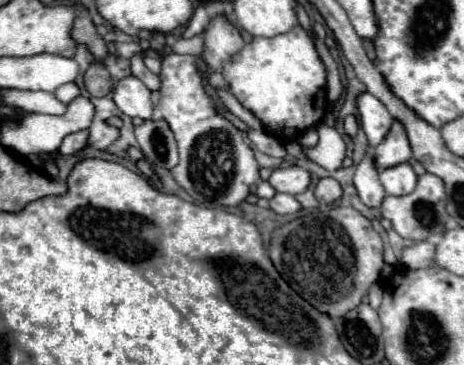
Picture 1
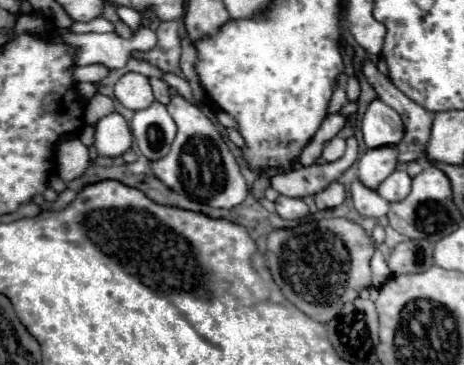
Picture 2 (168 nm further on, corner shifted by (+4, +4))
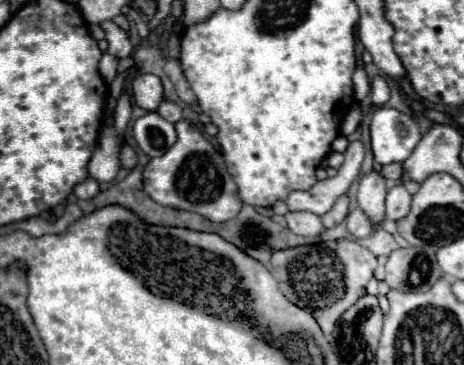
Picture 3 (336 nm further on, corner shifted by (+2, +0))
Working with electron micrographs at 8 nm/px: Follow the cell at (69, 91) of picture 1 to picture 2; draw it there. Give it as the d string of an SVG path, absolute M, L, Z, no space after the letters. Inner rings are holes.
M87 65L87 67L73 67L73 79L77 83L81 81L89 81L89 83L97 83L107 75L107 67L103 65Z

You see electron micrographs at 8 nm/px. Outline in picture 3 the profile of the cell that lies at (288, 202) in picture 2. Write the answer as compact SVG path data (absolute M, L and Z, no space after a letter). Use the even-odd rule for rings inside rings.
M287 213L285 215L287 223L289 223L289 229L295 233L295 235L301 235L301 237L317 237L325 231L321 219L313 213Z

